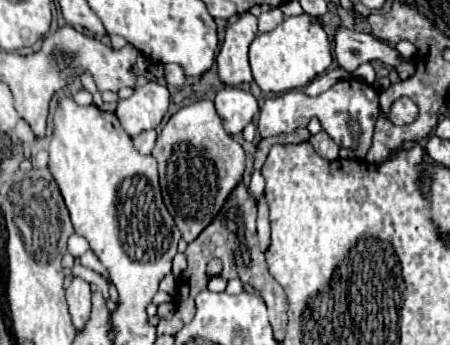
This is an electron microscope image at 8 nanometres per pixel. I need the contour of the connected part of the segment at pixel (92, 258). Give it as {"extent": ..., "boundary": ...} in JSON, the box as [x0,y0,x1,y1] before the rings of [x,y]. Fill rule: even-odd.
{"extent":[80,250,108,282],"boundary":[[[88,250],[84,256],[80,256],[80,264],[82,266],[86,266],[86,268],[92,268],[92,270],[96,270],[106,282],[108,282],[108,270],[100,264],[100,260],[96,258],[96,254],[92,252],[92,250]]]}

